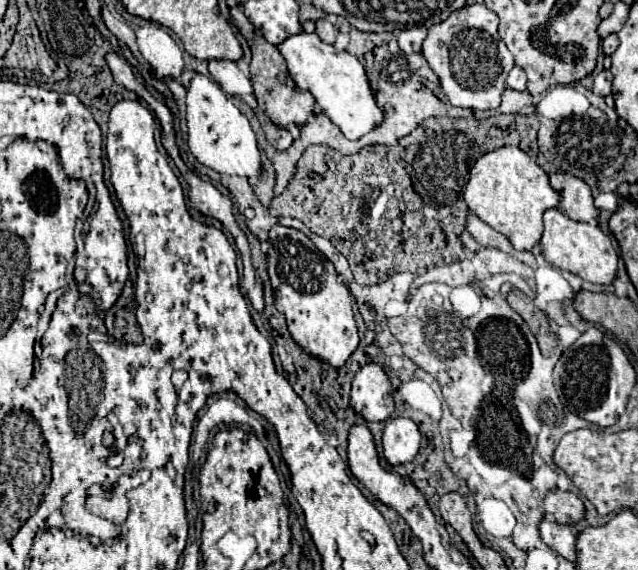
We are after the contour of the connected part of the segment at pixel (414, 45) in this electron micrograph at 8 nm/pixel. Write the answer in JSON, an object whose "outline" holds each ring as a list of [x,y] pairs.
{"outline":[[[410,28],[410,30],[404,30],[404,32],[398,34],[398,46],[406,54],[420,52],[420,46],[422,46],[424,38],[426,38],[426,30],[424,28]]]}

